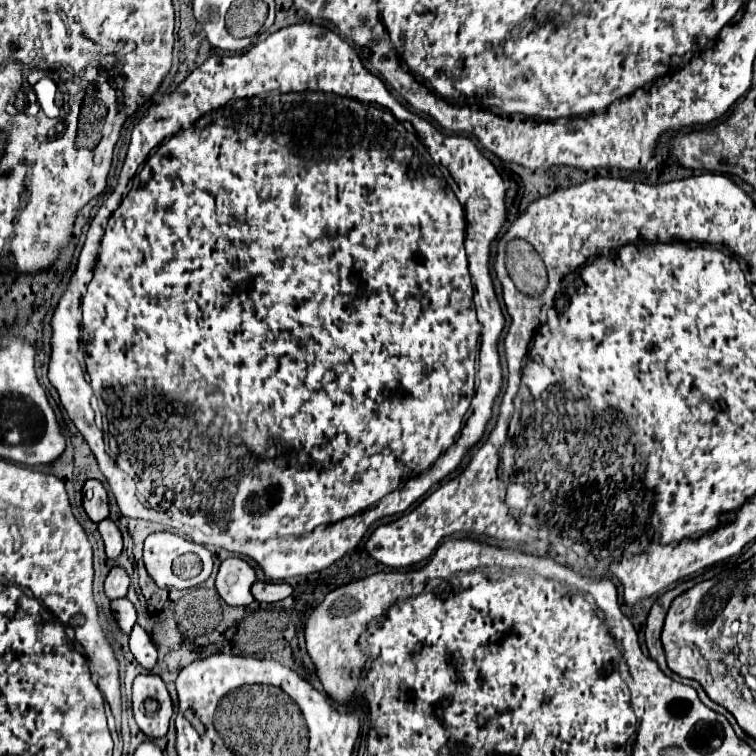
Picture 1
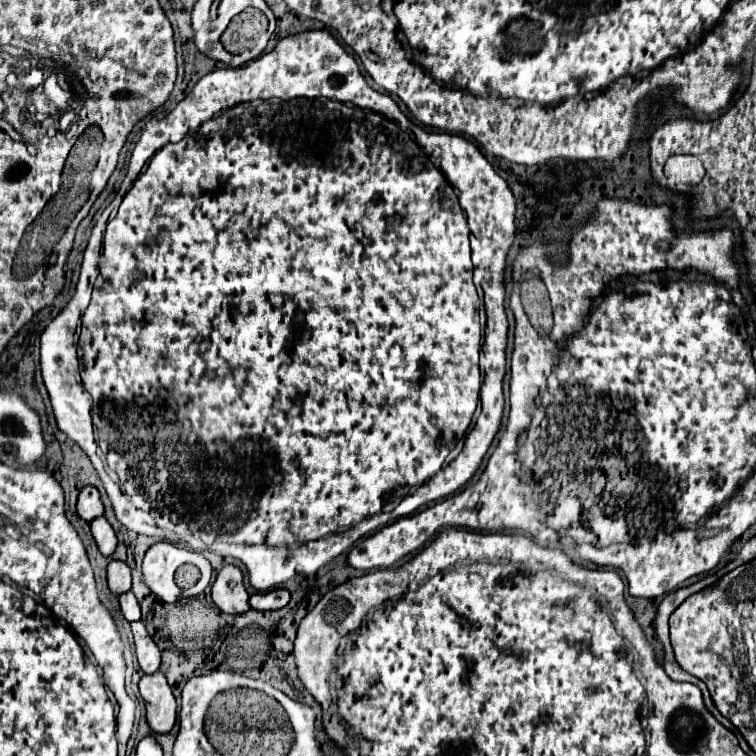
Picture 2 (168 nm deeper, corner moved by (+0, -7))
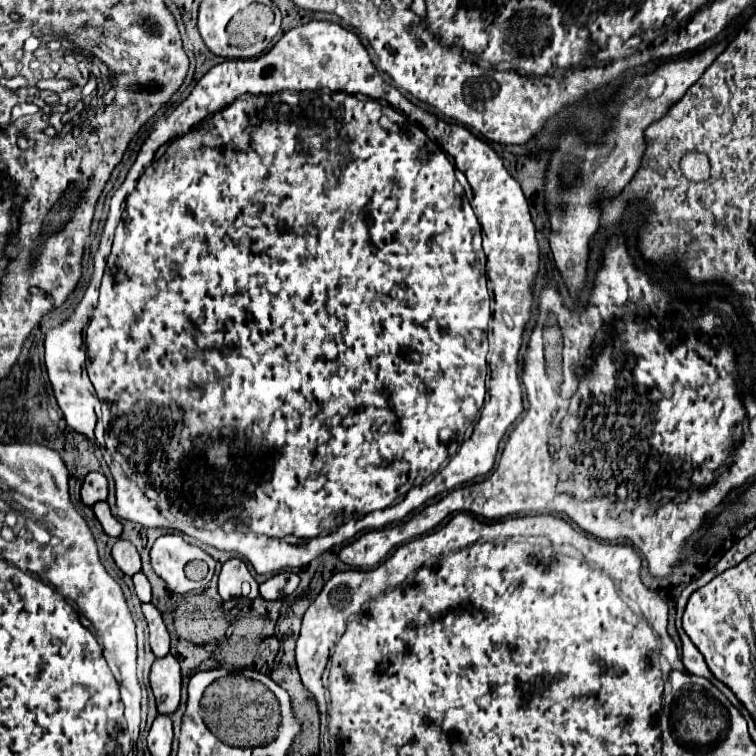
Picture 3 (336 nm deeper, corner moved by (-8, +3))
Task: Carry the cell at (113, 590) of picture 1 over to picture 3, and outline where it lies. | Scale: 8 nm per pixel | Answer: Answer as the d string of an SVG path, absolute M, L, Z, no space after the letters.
M117 540L117 544L113 546L113 560L115 564L121 568L121 572L125 572L127 576L133 576L137 572L141 572L141 560L139 560L139 552L135 550L135 546L127 540Z

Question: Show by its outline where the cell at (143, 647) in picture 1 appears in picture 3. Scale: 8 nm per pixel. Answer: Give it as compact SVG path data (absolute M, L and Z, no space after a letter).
M143 604L143 616L149 624L149 644L157 658L163 658L169 654L169 632L163 624L163 618L159 610L153 604Z

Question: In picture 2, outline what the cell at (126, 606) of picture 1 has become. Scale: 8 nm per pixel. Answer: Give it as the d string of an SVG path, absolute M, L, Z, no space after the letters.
M131 590L127 594L121 594L119 602L121 602L121 612L129 622L141 620L141 608L139 608L139 602Z

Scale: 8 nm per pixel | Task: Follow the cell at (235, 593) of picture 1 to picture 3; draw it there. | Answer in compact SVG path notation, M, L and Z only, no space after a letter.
M231 558L223 564L219 572L219 596L223 600L231 600L237 596L247 596L247 598L259 596L257 582L249 574L241 558Z

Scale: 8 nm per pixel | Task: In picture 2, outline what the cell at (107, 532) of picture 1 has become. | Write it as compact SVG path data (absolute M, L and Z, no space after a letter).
M99 516L91 522L91 534L99 546L99 552L103 556L111 556L113 550L117 548L117 536L115 536L111 524L105 520L105 516Z

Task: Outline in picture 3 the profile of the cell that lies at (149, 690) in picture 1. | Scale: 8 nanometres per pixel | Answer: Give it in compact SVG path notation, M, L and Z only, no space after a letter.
M167 654L151 666L151 688L157 698L159 714L173 714L179 708L181 700L181 670L179 662Z

